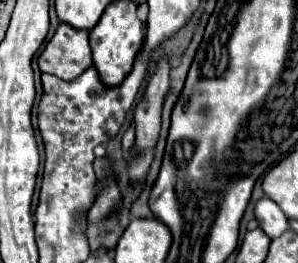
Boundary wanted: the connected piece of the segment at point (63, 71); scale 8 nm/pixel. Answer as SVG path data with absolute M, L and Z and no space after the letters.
M61 23L53 39L45 45L43 53L39 55L37 65L43 73L51 73L65 81L79 77L93 65L89 49L89 33L77 31Z

